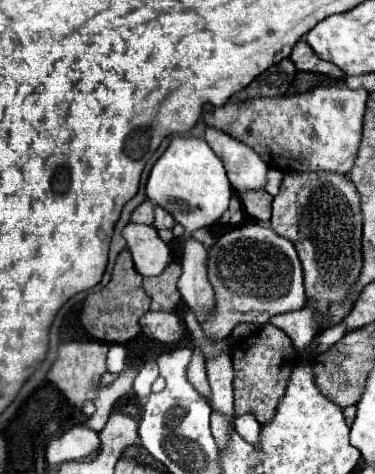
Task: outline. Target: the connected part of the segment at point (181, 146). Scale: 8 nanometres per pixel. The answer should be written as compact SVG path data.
M174 137L150 171L146 195L150 201L156 201L156 205L170 211L176 223L186 227L186 233L192 233L194 229L208 227L222 217L230 205L232 187L222 161L204 139Z

